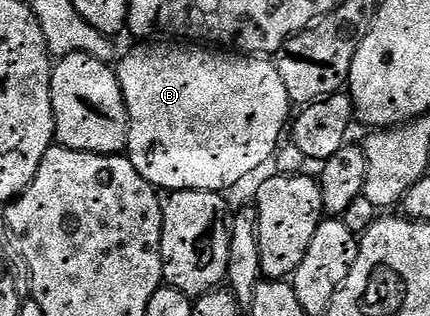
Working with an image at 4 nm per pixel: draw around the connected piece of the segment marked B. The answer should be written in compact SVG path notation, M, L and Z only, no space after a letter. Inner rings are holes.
M147 41L135 46L139 47L133 48L117 66L121 93L127 106L125 155L131 160L133 169L137 169L152 187L163 193L223 193L226 187L237 186L258 167L272 162L292 118L293 104L289 93L285 93L281 73L270 58L228 53L203 45L184 45L179 41Z

